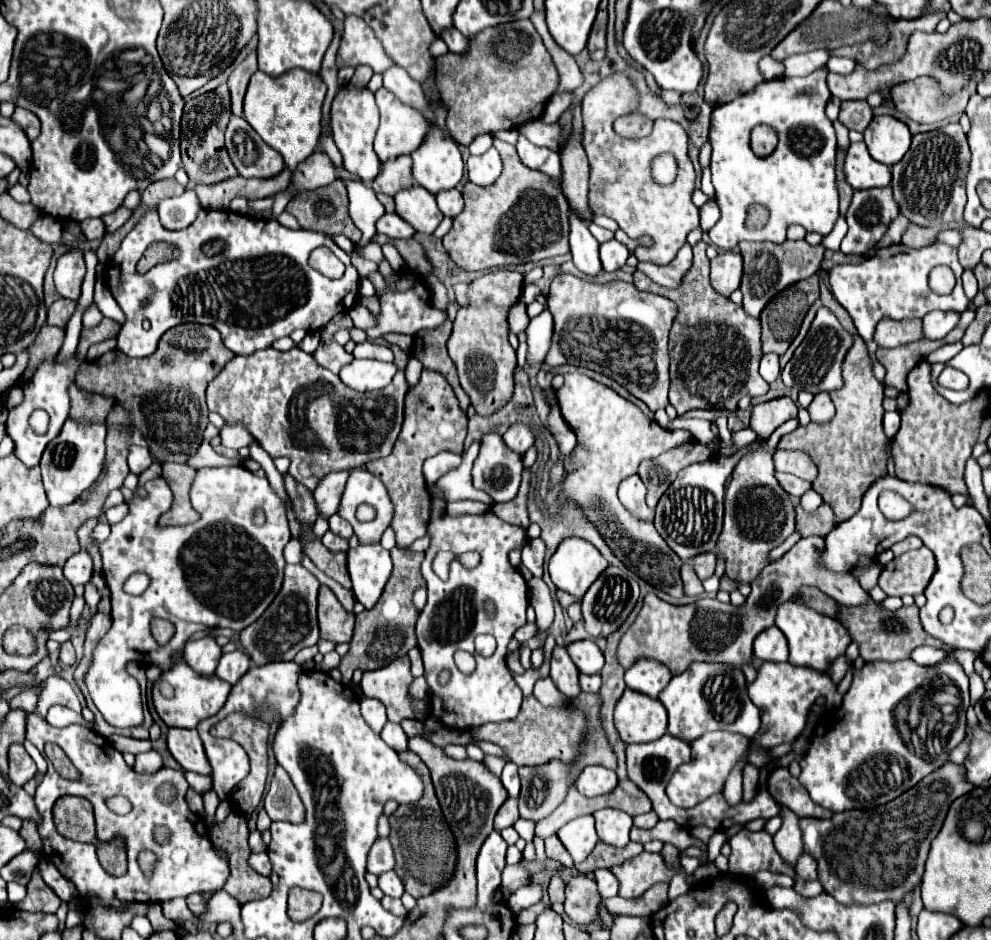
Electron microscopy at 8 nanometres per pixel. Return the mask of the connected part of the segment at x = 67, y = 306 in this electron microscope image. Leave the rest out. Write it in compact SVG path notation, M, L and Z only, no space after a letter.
M58 299L48 307L48 325L56 325L56 327L66 327L68 319L76 311L76 301L70 299Z

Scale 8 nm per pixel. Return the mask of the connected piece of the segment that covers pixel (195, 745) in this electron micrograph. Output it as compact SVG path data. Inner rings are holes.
M170 729L166 741L168 751L184 771L196 771L200 775L210 773L210 763L196 729Z

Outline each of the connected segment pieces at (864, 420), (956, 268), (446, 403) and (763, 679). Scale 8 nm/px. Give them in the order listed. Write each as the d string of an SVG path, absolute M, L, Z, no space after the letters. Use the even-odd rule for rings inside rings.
M854 335L854 345L844 359L842 377L844 387L830 393L836 407L834 419L828 425L810 423L808 427L798 427L796 431L786 433L778 443L778 449L800 449L810 453L818 467L818 477L814 479L812 487L826 503L832 505L838 523L850 519L860 509L860 501L868 487L886 475L886 449L890 443L882 427L884 385L874 377L872 359L858 335Z
M934 243L922 249L906 249L904 245L892 245L878 249L872 259L864 259L858 265L836 265L830 269L830 289L836 301L850 313L858 335L868 343L872 341L874 329L882 317L892 319L914 319L924 317L930 311L966 311L968 297L962 289L962 275L964 268L960 265L956 249ZM936 265L948 265L956 275L956 287L952 295L936 295L928 287L928 273Z
M422 369L420 381L416 387L406 393L406 409L404 409L404 425L396 439L392 453L380 461L370 461L366 469L376 475L388 489L390 499L394 503L394 517L390 527L396 533L398 547L410 547L418 537L426 535L426 527L430 521L430 495L426 491L426 481L422 475L424 459L440 453L440 451L462 451L462 441L466 437L468 419L460 409L452 387L446 377L432 369Z
M762 663L756 681L748 687L748 693L762 715L760 733L752 739L752 743L756 741L758 745L768 749L780 743L794 741L802 733L808 719L808 711L820 695L826 698L827 707L837 708L843 700L843 695L836 693L836 685L828 673L818 673L816 669L798 667L792 663Z

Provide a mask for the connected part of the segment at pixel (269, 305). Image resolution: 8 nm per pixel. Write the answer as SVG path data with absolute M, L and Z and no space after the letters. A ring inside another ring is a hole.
M202 209L196 221L182 231L166 231L164 227L160 227L158 213L148 211L136 223L136 227L124 237L120 249L114 253L114 257L106 267L108 289L112 291L122 311L126 313L126 323L118 333L118 349L122 349L122 353L128 357L152 355L162 335L180 323L208 323L220 331L222 341L230 351L234 351L236 355L250 355L258 349L270 347L280 337L288 337L294 329L306 331L322 329L336 313L348 311L352 307L354 299L358 297L358 281L360 275L352 265L350 255L344 253L340 247L336 247L328 237L304 229L292 231L282 227L274 219L268 221L250 219L248 215L240 215L234 211L214 211L214 209ZM160 241L176 245L180 251L178 259L158 263L148 273L138 275L136 263L152 243ZM320 245L332 249L336 257L346 265L346 273L340 279L336 281L328 279L320 271L308 267L310 251ZM142 301L148 301L144 309L140 309ZM146 321L150 323L148 329L144 329Z

